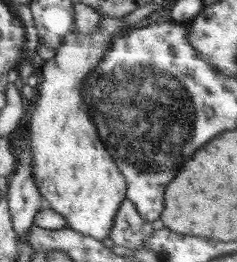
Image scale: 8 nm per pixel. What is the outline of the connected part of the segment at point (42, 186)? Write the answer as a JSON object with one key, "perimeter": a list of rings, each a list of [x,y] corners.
{"perimeter":[[[104,16],[93,34],[81,36],[76,29],[67,34],[62,44],[56,48],[55,56],[41,63],[38,74],[43,76],[43,81],[36,88],[35,109],[29,124],[32,175],[47,207],[65,218],[67,229],[76,230],[100,241],[110,236],[116,215],[127,199],[126,180],[113,156],[105,150],[99,138],[99,130],[95,129],[93,116],[81,100],[81,85],[86,76],[98,67],[99,61],[102,61],[110,50],[113,40],[119,38],[116,37],[117,34],[123,32],[123,28],[127,26],[132,27],[123,23],[123,17]]]}

